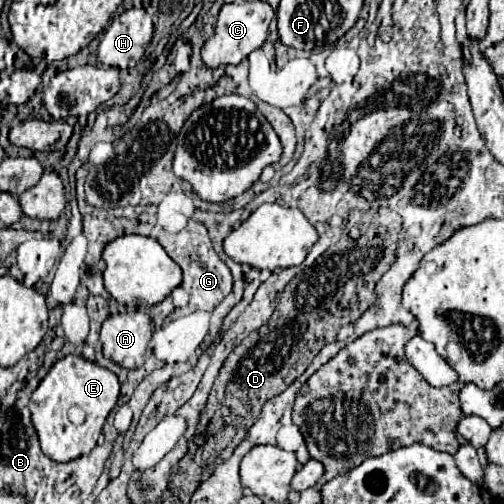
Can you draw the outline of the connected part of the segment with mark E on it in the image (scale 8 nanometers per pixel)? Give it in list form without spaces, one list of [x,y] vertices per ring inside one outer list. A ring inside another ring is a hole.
[[[83,356],[61,358],[41,380],[29,402],[31,420],[45,456],[49,456],[55,462],[69,462],[83,454],[89,454],[97,446],[103,422],[117,404],[117,398],[119,380],[111,370],[99,366],[97,362],[89,362]],[[71,406],[79,406],[85,412],[83,424],[73,424],[69,420]]]

